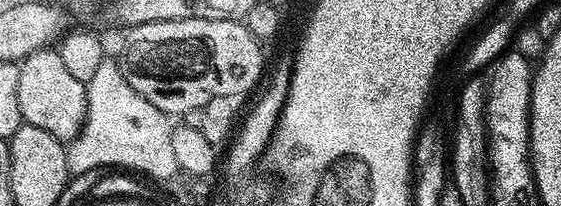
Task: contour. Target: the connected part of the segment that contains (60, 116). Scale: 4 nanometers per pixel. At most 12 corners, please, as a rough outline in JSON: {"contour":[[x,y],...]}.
{"contour":[[58,49],[19,62],[26,125],[69,144],[87,119],[87,87]]}

